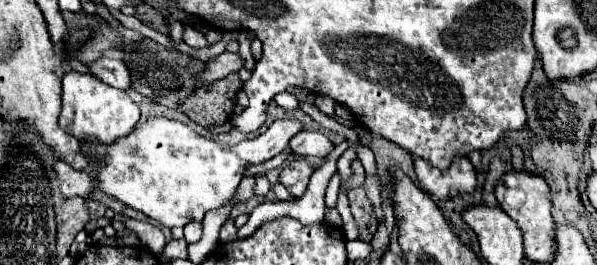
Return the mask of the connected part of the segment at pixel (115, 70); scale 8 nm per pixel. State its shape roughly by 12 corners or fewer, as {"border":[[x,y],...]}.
{"border":[[100,57],[88,71],[104,83],[128,89],[128,69],[122,61]]}

